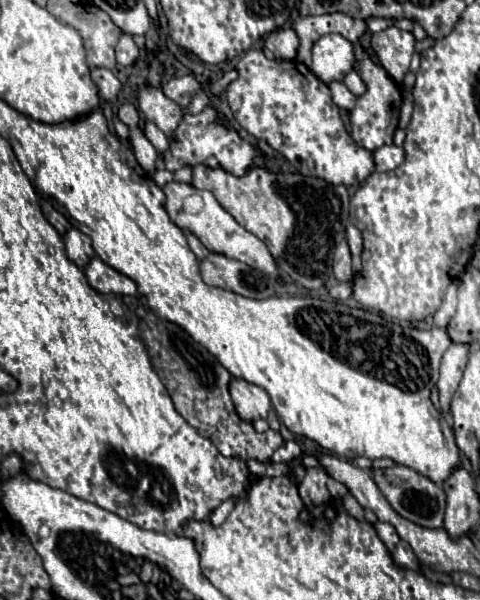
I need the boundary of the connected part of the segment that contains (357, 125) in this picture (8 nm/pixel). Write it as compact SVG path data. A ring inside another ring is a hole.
M360 45L354 47L356 51L356 61L358 61L358 67L360 67L360 77L364 79L366 83L366 93L362 97L358 97L356 101L356 107L350 111L350 125L352 125L352 139L368 149L368 151L374 151L382 145L392 145L392 135L396 131L396 125L398 125L398 113L400 113L400 103L402 103L402 93L398 89L398 85L388 79L388 73L376 65Z

